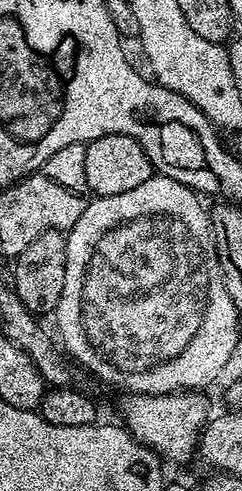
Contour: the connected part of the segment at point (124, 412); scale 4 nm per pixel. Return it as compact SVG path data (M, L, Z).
M200 390L172 391L169 395L129 393L121 403L121 419L126 431L162 460L185 463L194 458L199 447L201 429L210 418L209 403Z

